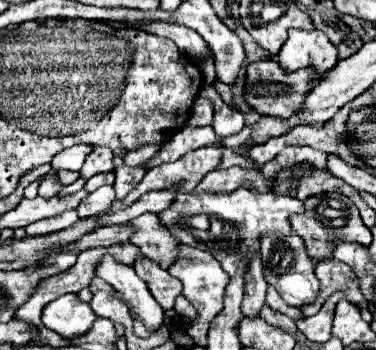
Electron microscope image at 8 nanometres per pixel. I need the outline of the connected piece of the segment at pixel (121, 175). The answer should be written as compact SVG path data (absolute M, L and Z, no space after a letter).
M120 166L120 168L114 170L114 174L116 174L116 182L114 182L116 200L124 200L128 196L128 192L138 186L140 178L144 178L146 170L142 166L134 166L134 168Z

